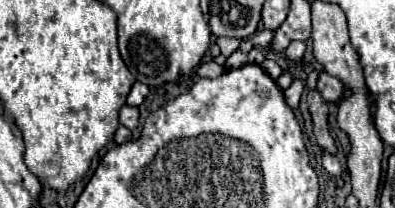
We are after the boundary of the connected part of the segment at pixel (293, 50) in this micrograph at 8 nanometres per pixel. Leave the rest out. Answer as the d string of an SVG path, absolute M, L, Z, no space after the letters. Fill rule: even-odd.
M291 41L289 47L285 49L285 55L289 61L301 61L305 55L305 49L307 49L305 41Z

